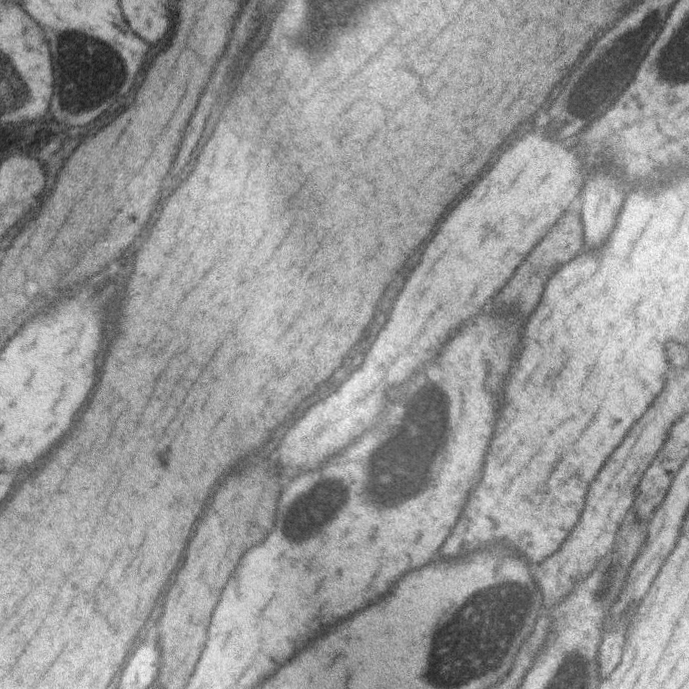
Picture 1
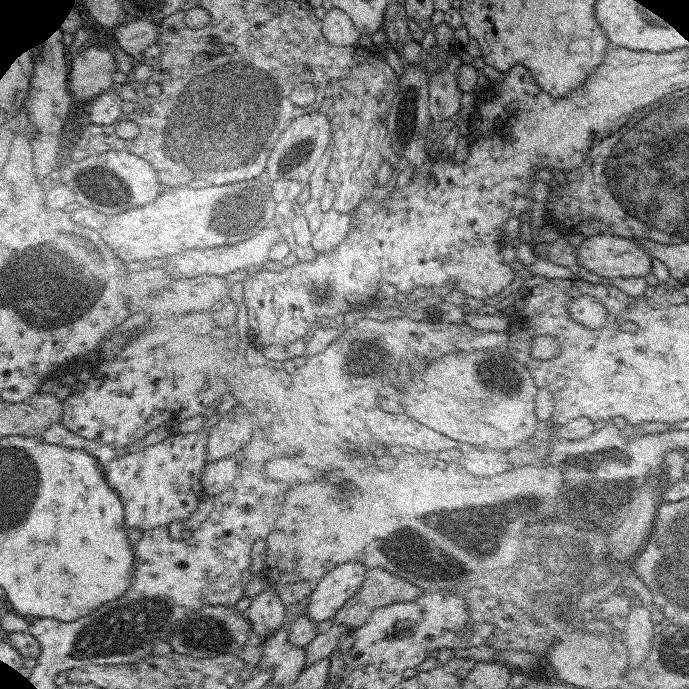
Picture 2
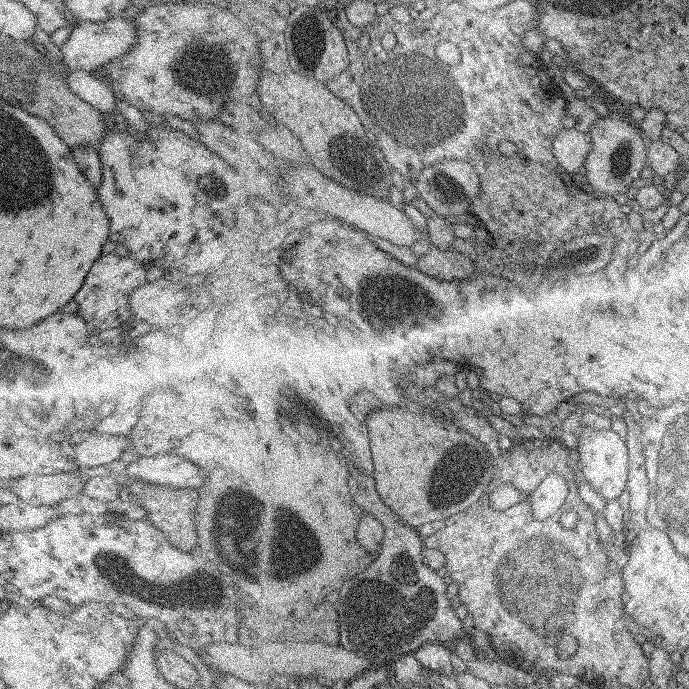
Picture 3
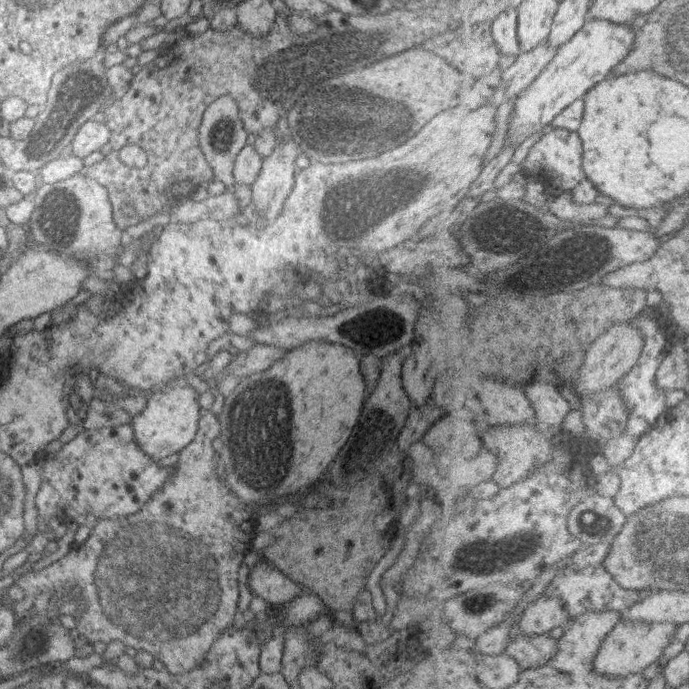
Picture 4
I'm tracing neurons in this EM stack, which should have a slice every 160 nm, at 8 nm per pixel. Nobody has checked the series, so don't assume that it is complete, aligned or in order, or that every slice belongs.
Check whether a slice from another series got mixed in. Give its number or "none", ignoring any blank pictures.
1

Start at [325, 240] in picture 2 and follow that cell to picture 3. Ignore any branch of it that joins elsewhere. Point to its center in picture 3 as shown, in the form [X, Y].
[442, 265]

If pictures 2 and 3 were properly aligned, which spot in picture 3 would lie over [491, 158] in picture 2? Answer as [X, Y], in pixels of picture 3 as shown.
[610, 340]

